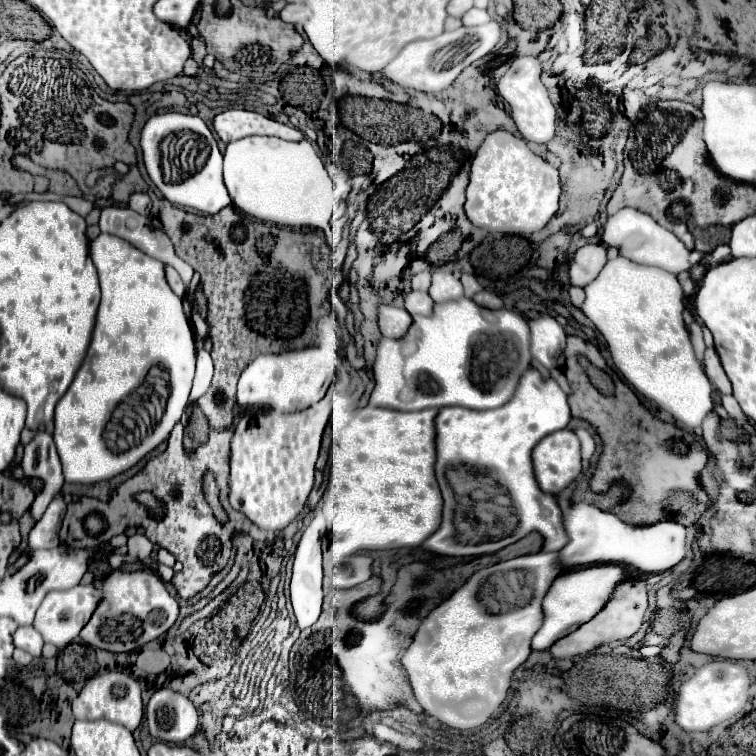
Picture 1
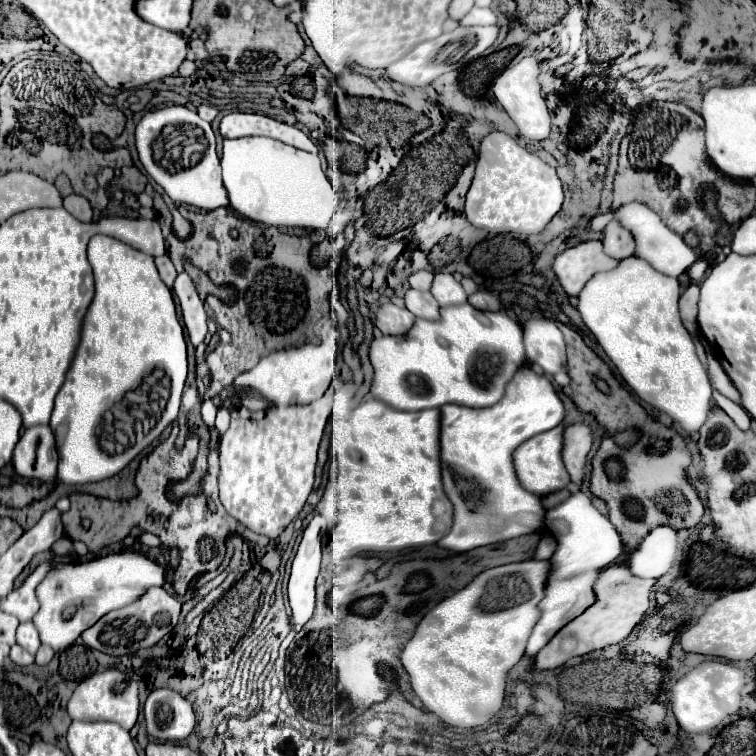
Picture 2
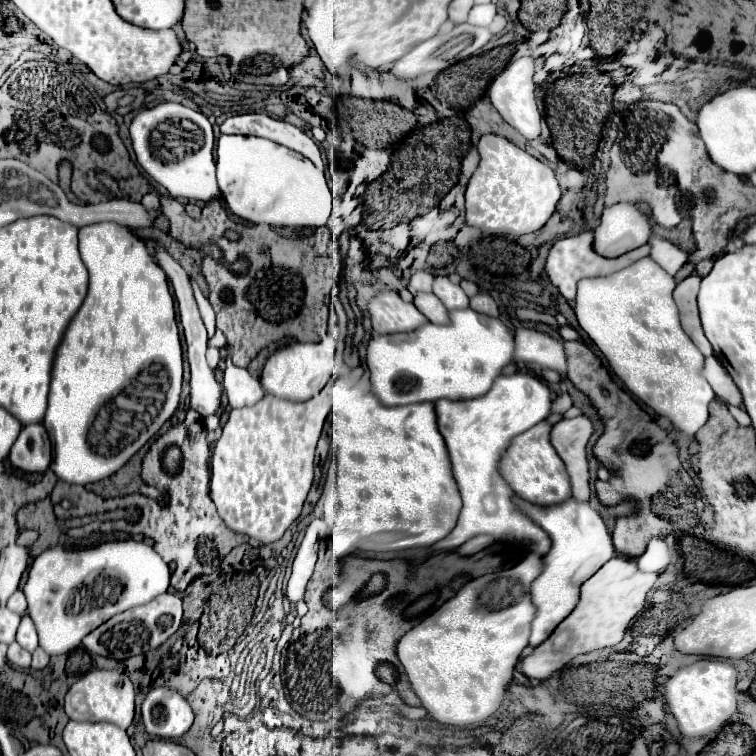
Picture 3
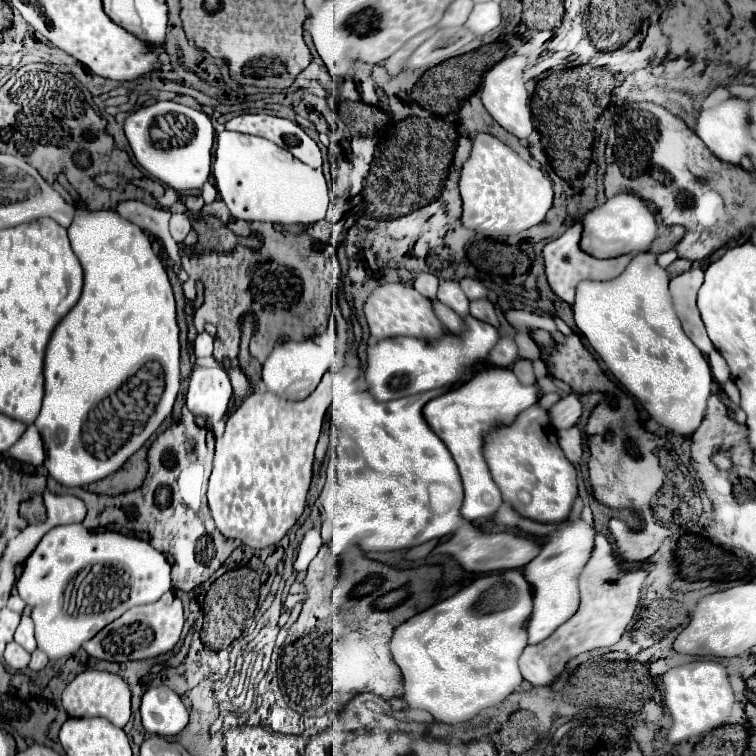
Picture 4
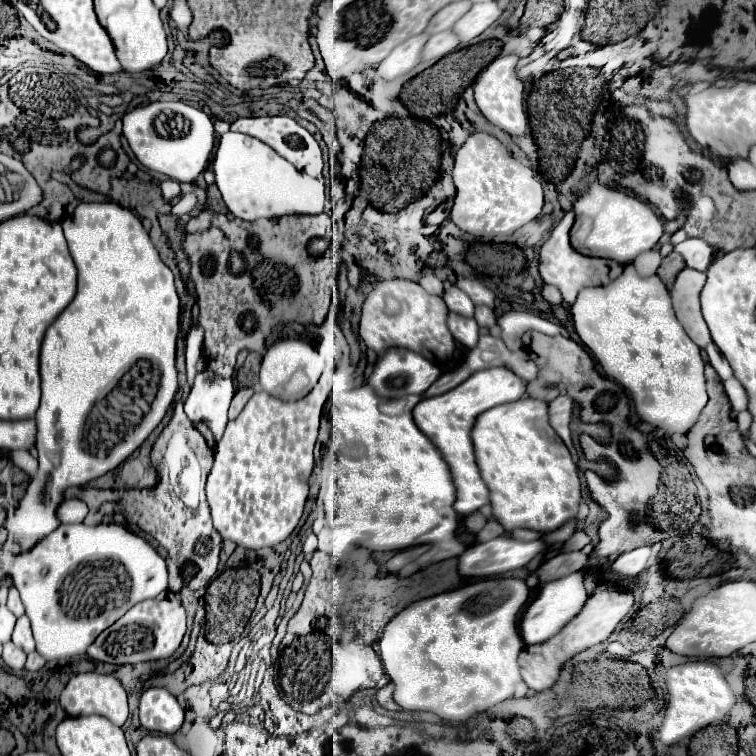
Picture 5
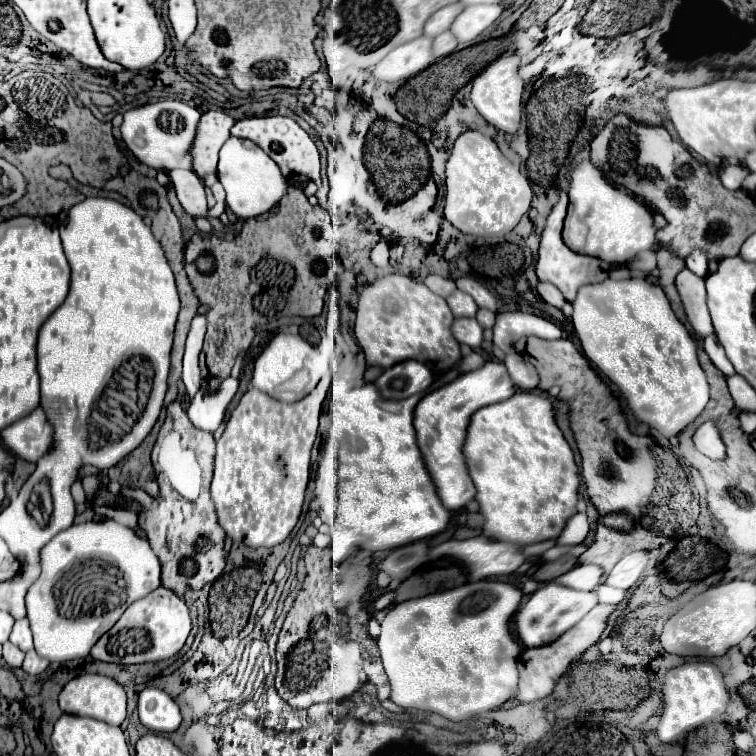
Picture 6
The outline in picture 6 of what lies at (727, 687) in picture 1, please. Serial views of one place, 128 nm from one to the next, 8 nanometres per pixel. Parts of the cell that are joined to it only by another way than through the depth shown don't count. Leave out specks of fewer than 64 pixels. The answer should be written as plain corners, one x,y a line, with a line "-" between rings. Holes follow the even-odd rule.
708,660
686,662
682,666
668,670
664,678
662,694
664,694
664,712
660,716
660,724
656,730
662,742
678,742
680,738
688,736
692,730
716,722
724,714
728,704
728,692
722,680
722,672
718,670
716,664

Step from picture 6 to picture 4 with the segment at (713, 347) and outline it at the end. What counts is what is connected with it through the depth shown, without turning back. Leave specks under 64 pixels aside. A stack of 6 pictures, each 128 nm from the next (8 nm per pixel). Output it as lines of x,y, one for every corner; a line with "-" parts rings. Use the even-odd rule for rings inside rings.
712,350
708,358
710,358
710,368
712,368
712,374
714,374
716,382
718,382
718,384
726,382
726,380
730,378
730,370
728,370
726,360
720,356
720,352
718,352
718,350

